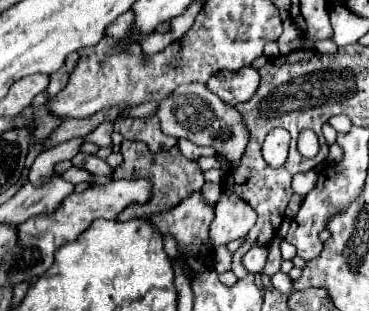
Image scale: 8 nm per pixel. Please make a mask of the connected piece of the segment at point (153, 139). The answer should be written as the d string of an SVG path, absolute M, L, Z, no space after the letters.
M119 118L115 120L115 132L119 132L125 140L145 142L151 152L163 152L177 146L175 138L161 132L157 118Z

